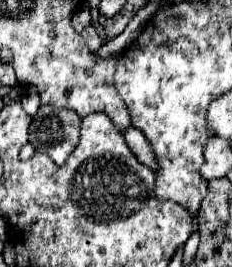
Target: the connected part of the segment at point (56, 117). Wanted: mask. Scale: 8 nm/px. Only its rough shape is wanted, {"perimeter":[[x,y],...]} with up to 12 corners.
{"perimeter":[[42,105],[28,143],[62,165],[78,145],[80,117]]}

